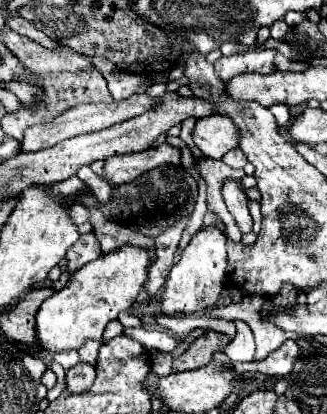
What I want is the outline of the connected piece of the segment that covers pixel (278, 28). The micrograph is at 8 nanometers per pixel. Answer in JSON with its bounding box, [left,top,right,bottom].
[270,20,294,40]

